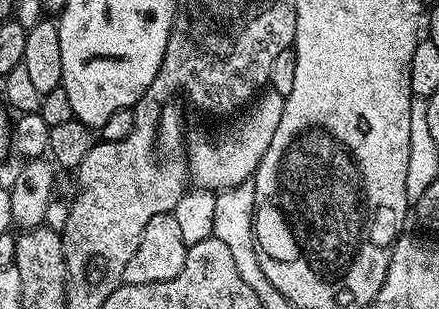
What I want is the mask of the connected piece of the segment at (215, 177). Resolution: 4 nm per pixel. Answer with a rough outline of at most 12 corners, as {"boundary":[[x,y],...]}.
{"boundary":[[260,95],[232,137],[191,138],[190,177],[212,191],[255,174],[282,108]]}

